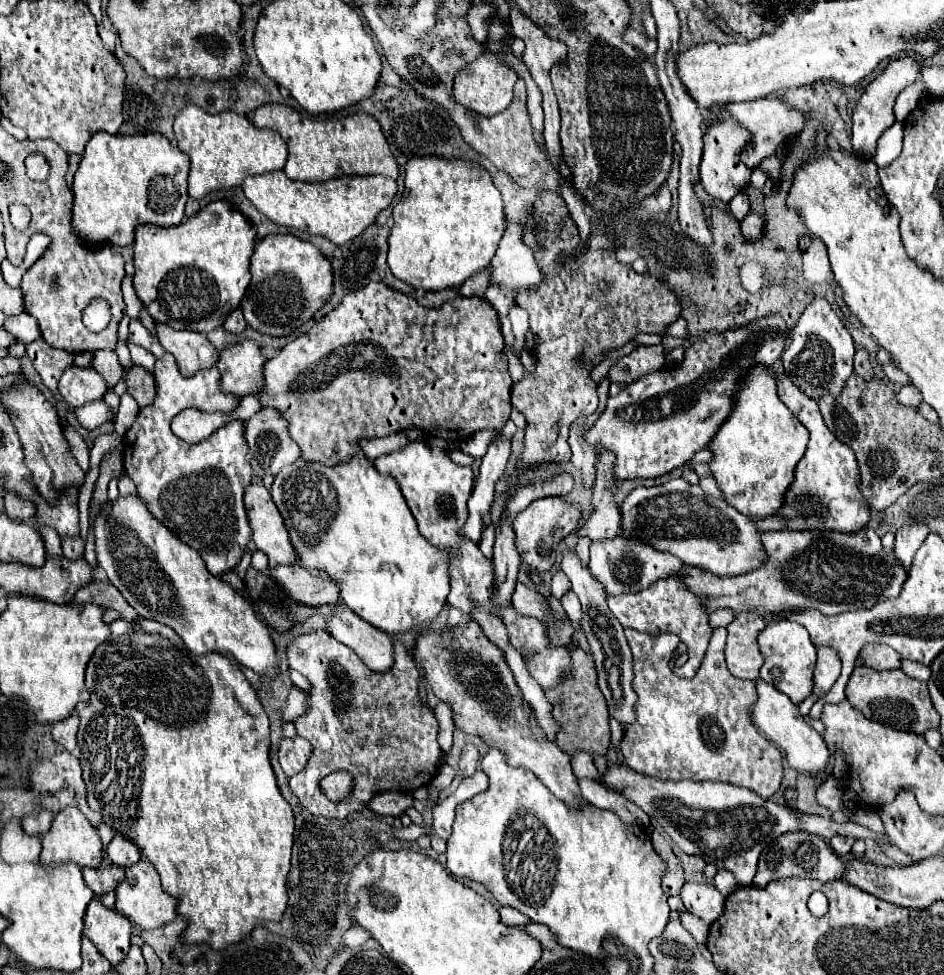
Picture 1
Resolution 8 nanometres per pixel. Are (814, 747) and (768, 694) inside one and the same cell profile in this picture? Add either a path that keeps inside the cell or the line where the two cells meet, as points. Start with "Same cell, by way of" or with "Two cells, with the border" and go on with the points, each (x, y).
Same cell, by way of (812, 751)

